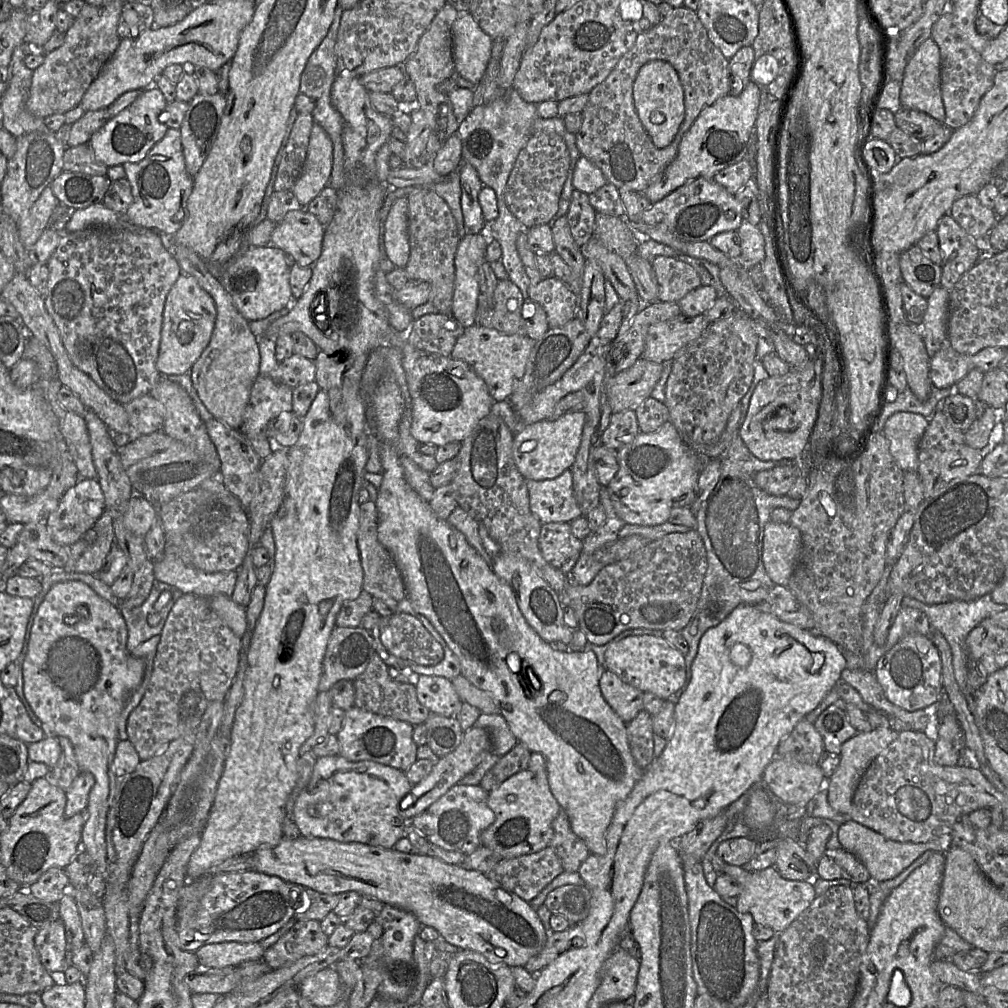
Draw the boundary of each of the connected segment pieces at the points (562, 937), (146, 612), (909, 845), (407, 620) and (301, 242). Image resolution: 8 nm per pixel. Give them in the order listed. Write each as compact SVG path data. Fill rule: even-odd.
M572 924L561 932L549 931L546 943L542 950L531 957L524 965L533 975L538 974L543 968L553 962L559 955L574 946L583 944L583 936L578 924Z
M155 578L148 597L140 606L125 608L119 602L118 607L127 626L126 646L129 652L152 636L161 634L169 612L182 594L176 587ZM164 591L169 591L172 597L166 606L156 611L155 604Z
M848 820L839 827L838 839L843 849L857 856L867 868L872 881L889 880L896 877L928 850L947 852L951 848L951 832L927 843L898 842L887 839L880 833Z
M408 599L398 602L397 610L390 616L381 617L372 629L375 650L387 666L394 666L402 670L407 668L402 661L415 664L415 667L431 666L439 663L443 658L443 650L423 623L411 614L402 613L410 607Z
M306 209L289 211L283 220L276 224L271 235L271 244L283 250L291 262L300 267L312 267L322 252L324 228Z

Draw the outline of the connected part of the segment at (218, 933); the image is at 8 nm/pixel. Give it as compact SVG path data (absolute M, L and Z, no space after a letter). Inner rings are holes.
M254 869L223 872L187 881L176 907L176 931L182 950L196 952L205 944L260 942L275 933L296 912L304 888Z

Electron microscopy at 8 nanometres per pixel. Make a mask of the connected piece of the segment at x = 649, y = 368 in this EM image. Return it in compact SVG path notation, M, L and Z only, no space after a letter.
M639 358L631 367L611 378L607 394L612 413L639 407L651 396L662 371L662 363Z

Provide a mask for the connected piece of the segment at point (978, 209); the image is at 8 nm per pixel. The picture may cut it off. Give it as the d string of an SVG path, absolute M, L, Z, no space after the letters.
M976 195L957 199L950 215L973 239L984 243L998 221L996 213L981 204Z

